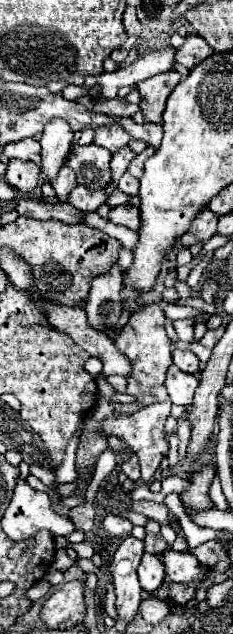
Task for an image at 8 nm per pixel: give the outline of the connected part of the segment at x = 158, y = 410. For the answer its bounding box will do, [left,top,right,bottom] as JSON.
[100,399,172,482]

